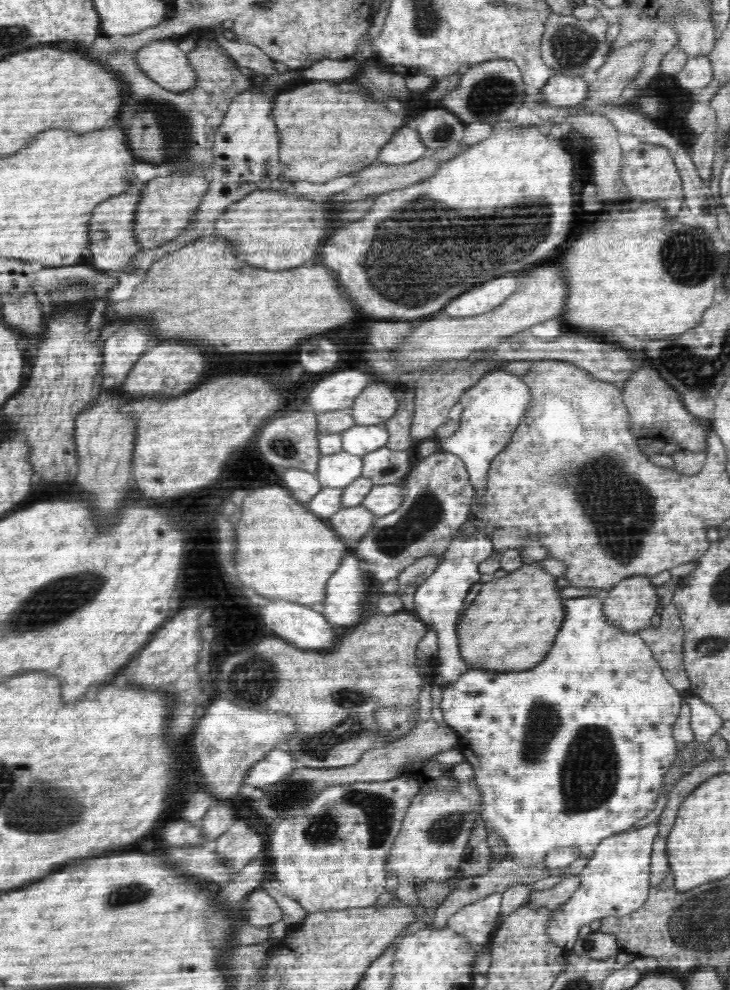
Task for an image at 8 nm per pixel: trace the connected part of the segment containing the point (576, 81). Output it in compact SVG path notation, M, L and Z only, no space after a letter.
M555 74L540 88L544 101L552 106L572 107L588 98L588 86L582 76Z

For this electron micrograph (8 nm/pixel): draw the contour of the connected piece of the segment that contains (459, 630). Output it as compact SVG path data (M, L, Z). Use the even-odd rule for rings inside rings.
M523 564L522 568L518 567L514 572L501 573L484 583L476 598L455 623L460 655L470 669L500 672L532 669L547 657L566 616L567 608L564 608L564 597L558 592L556 578L544 572L538 564Z

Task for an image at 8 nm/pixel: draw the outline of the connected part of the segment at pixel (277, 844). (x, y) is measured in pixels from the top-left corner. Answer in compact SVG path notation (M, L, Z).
M402 776L381 782L324 786L314 800L308 802L304 811L290 817L290 820L282 820L274 828L268 848L268 854L272 858L272 876L292 892L292 898L300 902L300 906L304 906L308 913L372 905L385 892L386 864L392 844L400 832L408 807L420 788L416 779Z

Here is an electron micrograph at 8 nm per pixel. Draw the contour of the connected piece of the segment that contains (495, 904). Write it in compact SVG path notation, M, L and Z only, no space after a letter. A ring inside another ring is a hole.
M495 893L468 903L452 914L448 926L468 938L472 946L486 944L498 929L496 922L499 920L502 895Z

